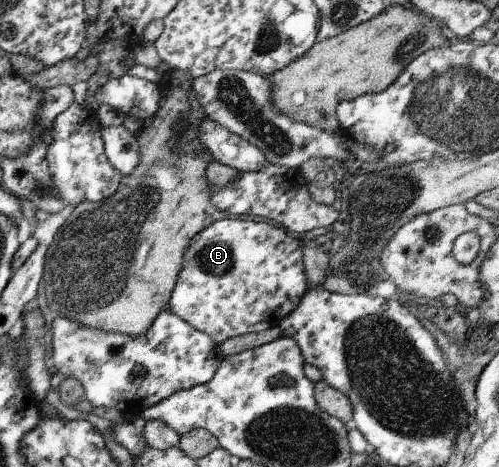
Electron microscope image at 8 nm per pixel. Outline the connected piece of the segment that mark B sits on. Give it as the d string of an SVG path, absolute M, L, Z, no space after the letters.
M236 217L216 220L192 237L184 252L182 269L167 309L194 329L207 333L218 345L230 336L258 333L276 327L280 320L296 309L307 293L309 283L303 264L304 245L305 242L290 237L283 227L271 226L266 221Z

